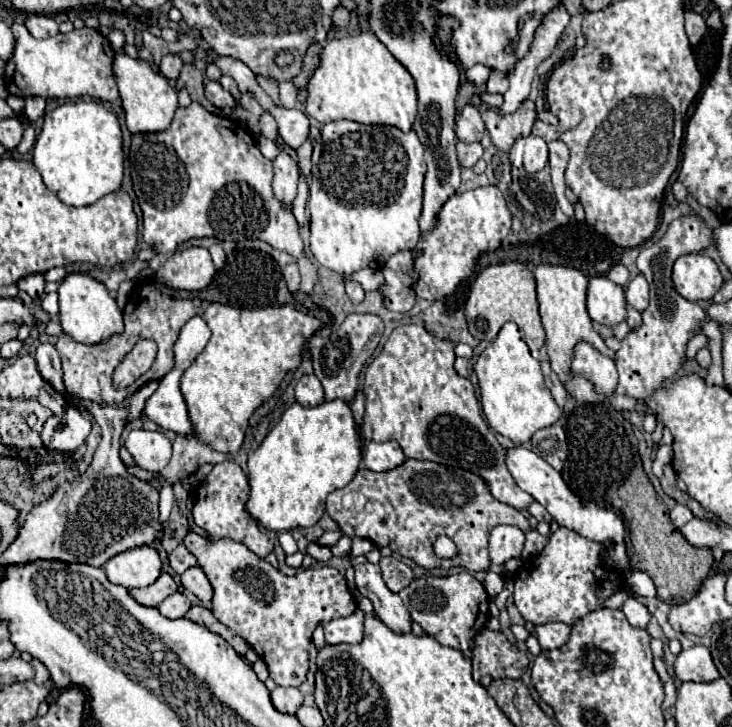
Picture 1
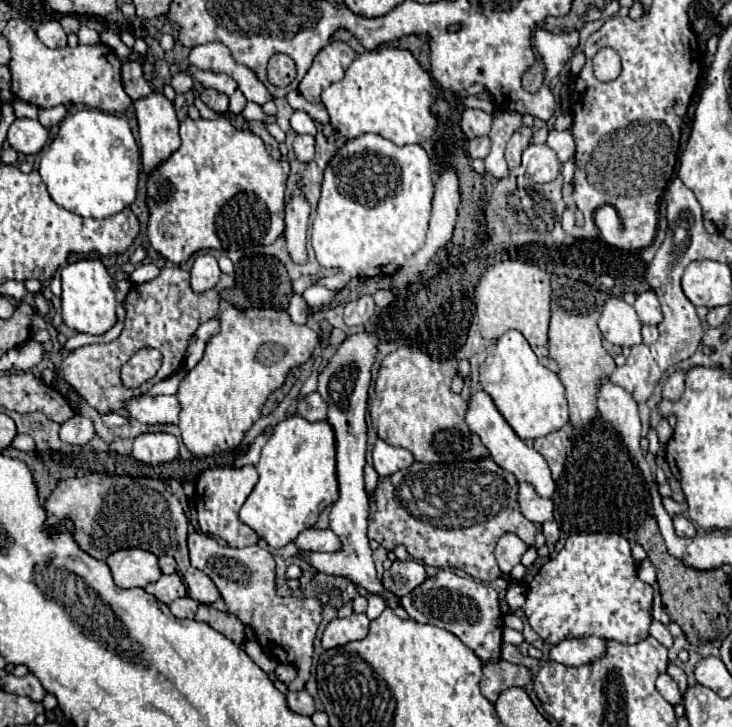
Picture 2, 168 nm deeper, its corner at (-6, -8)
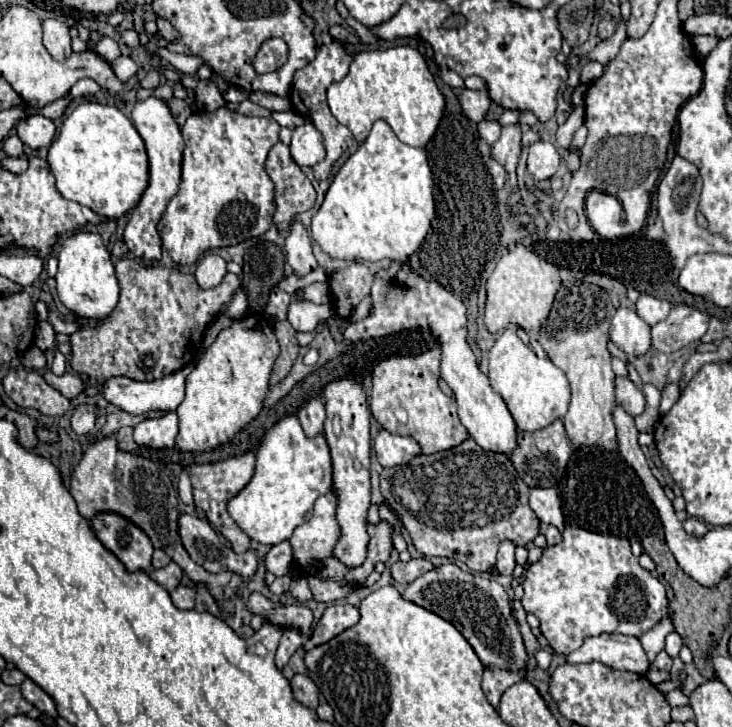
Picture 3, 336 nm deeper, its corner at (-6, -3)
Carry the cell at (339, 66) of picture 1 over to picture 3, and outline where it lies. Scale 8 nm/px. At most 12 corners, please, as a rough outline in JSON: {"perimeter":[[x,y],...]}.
{"perimeter":[[410,46],[356,54],[328,106],[358,142],[426,146],[444,96]]}

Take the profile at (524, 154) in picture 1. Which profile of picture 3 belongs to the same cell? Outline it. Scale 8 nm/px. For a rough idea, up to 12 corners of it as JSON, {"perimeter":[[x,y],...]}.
{"perimeter":[[550,142],[528,146],[528,172],[534,180],[556,174],[560,154]]}

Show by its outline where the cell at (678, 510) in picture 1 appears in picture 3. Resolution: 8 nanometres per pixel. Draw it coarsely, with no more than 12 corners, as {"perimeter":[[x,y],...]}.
{"perimeter":[[688,518],[684,530],[692,536],[704,536],[708,526],[698,518]]}

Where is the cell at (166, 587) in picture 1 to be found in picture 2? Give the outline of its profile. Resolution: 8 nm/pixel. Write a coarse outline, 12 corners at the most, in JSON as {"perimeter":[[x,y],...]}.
{"perimeter":[[178,573],[162,575],[144,587],[148,593],[170,605],[186,597]]}

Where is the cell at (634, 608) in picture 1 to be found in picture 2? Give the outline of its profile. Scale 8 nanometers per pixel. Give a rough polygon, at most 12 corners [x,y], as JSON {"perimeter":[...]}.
{"perimeter":[[654,619],[650,635],[664,647],[672,647],[674,637],[670,631]]}

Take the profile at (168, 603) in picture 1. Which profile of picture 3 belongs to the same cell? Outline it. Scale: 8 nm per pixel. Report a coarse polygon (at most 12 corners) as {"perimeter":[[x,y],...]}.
{"perimeter":[[178,586],[170,596],[176,608],[194,608],[194,588]]}

